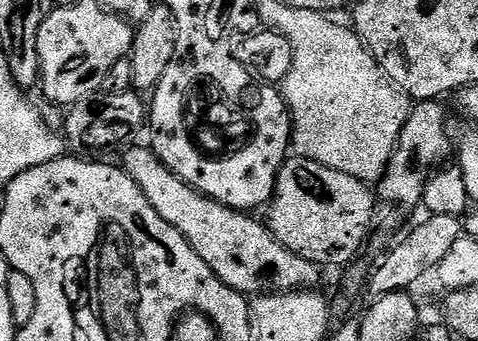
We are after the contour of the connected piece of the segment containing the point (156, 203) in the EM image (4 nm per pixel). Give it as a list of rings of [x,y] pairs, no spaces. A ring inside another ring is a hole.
[[[129,148],[123,154],[124,172],[130,174],[134,183],[138,183],[150,207],[154,207],[154,211],[158,211],[158,215],[162,215],[162,219],[166,219],[166,223],[170,223],[170,227],[174,227],[174,231],[178,231],[178,235],[182,235],[182,239],[198,251],[202,263],[206,263],[206,267],[210,267],[210,271],[214,271],[226,287],[245,295],[295,293],[316,287],[322,273],[321,266],[282,247],[263,220],[255,221],[251,212],[231,209],[202,195],[178,179],[178,175],[164,166],[162,159],[158,159],[151,148],[136,148]]]

